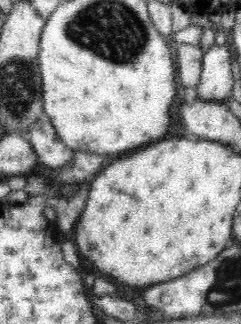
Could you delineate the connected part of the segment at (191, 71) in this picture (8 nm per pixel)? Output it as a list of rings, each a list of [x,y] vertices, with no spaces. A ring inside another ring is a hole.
[[[178,43],[177,46],[176,63],[180,85],[196,87],[201,78],[204,51],[200,45]]]

